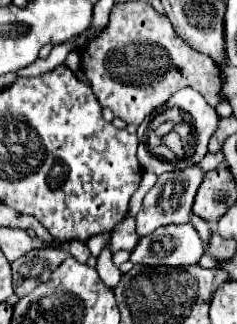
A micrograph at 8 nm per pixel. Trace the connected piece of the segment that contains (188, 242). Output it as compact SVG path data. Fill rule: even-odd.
M191 223L165 225L155 233L139 239L139 245L131 253L131 261L141 265L179 267L199 263L203 251L203 241Z

